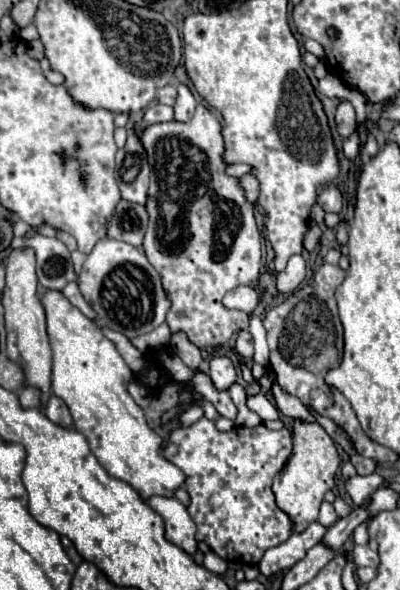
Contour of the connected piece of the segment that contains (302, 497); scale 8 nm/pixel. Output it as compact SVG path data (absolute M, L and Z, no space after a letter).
M300 419L294 423L292 431L294 451L282 471L274 477L272 491L276 497L276 505L290 517L294 531L302 533L312 521L318 519L320 505L324 501L324 493L334 487L334 477L340 465L338 451L330 435L318 423L302 423Z

